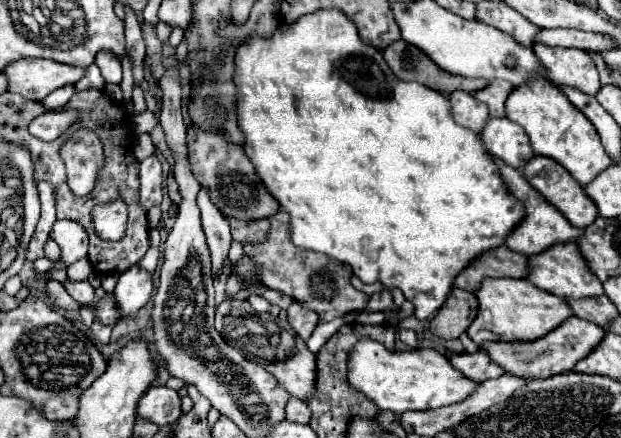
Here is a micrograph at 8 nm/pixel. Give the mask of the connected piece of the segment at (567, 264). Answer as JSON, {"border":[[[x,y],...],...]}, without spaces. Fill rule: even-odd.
{"border":[[[558,242],[544,250],[542,254],[528,256],[528,272],[526,278],[530,284],[534,284],[540,290],[546,290],[556,296],[572,296],[572,298],[584,298],[584,296],[600,296],[604,294],[602,282],[586,270],[586,262],[582,262],[582,254],[578,254],[578,246],[574,242]]]}

